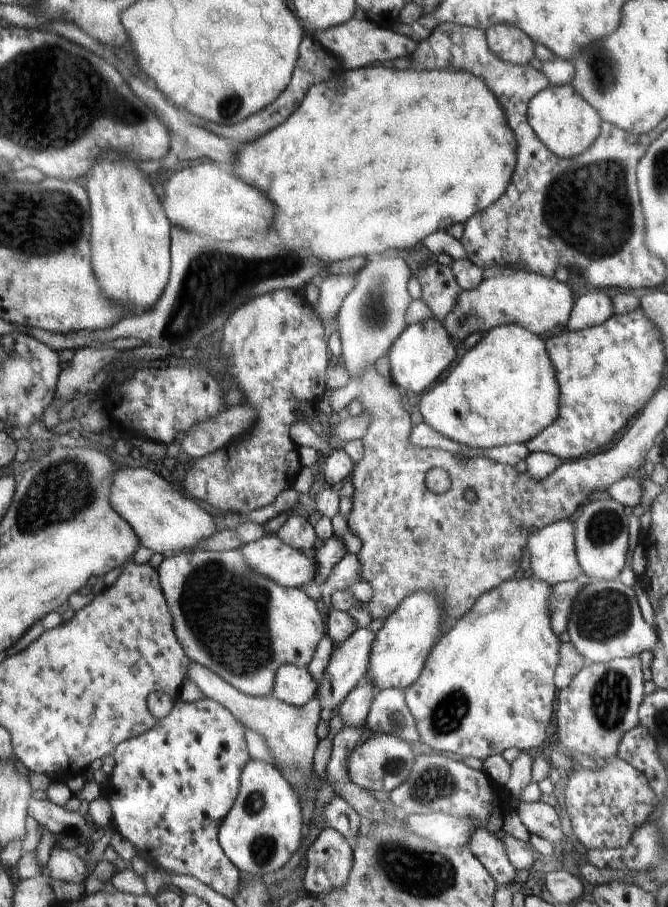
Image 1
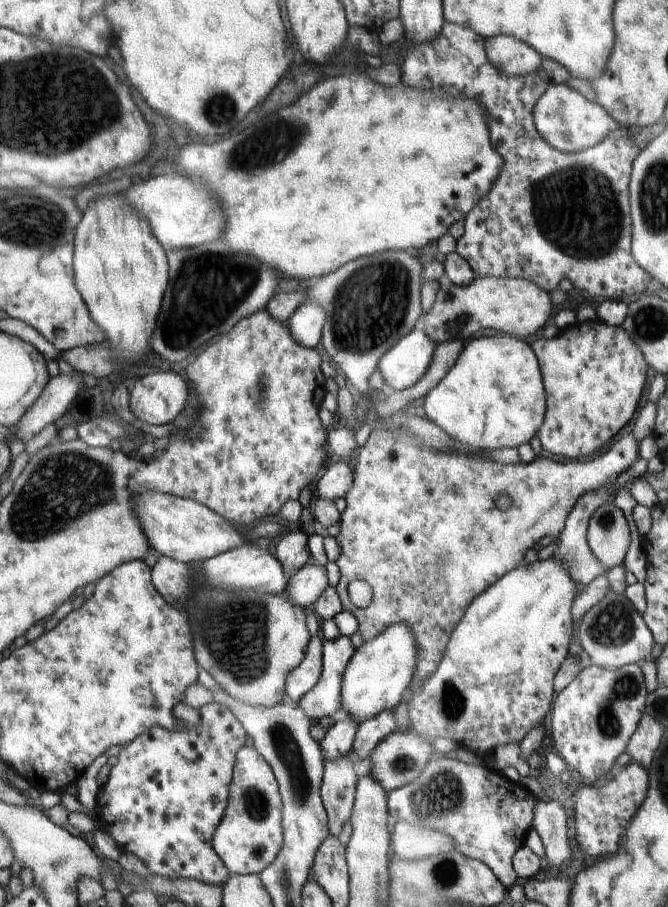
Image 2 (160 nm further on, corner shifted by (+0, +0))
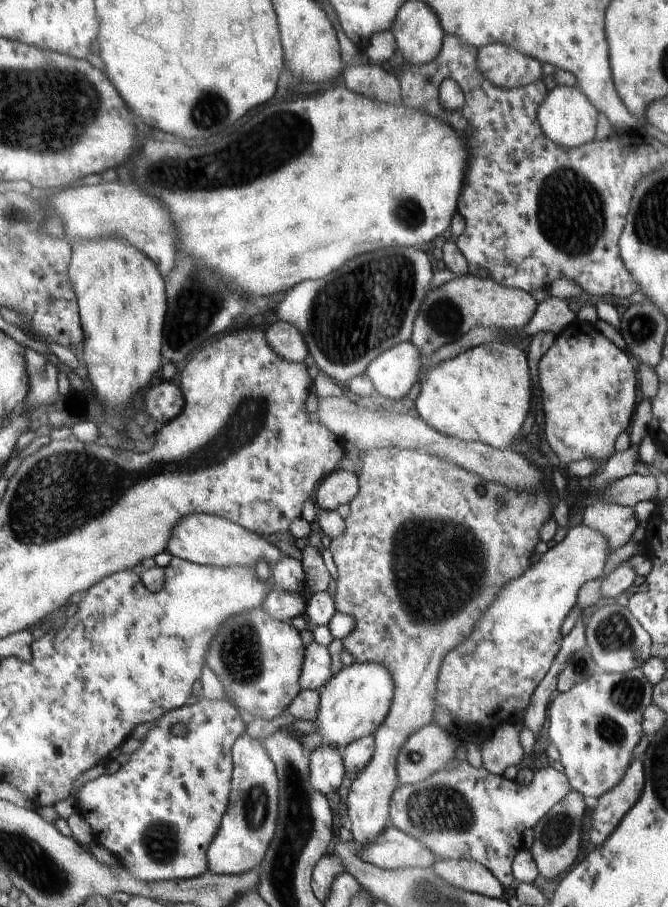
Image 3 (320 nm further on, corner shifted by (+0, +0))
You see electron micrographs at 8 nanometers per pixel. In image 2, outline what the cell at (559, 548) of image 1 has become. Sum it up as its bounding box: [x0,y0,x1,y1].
[552,480,616,586]

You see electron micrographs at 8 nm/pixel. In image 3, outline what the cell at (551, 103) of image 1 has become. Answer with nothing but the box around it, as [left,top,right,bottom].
[537,85,598,148]

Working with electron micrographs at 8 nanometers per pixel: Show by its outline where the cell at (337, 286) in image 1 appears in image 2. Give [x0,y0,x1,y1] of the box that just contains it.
[286,301,325,349]

